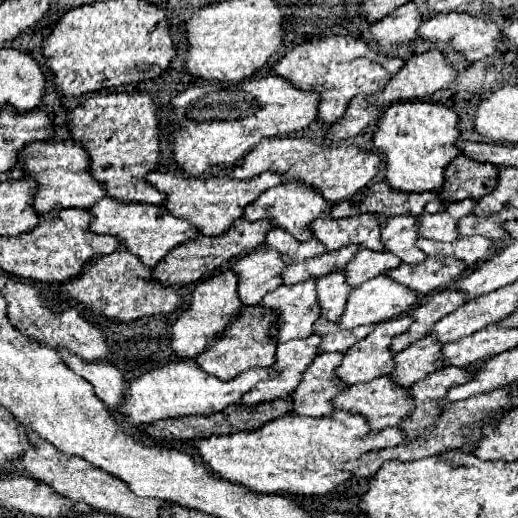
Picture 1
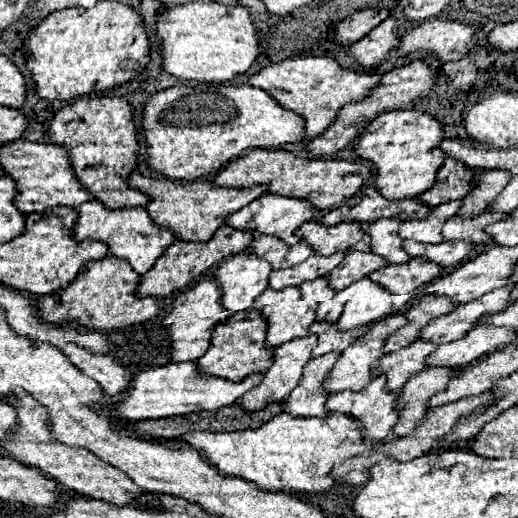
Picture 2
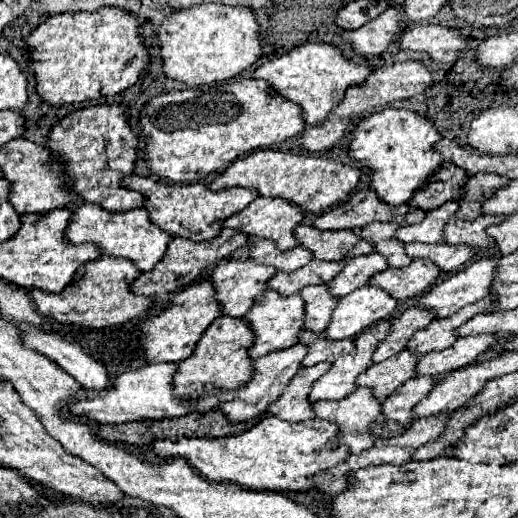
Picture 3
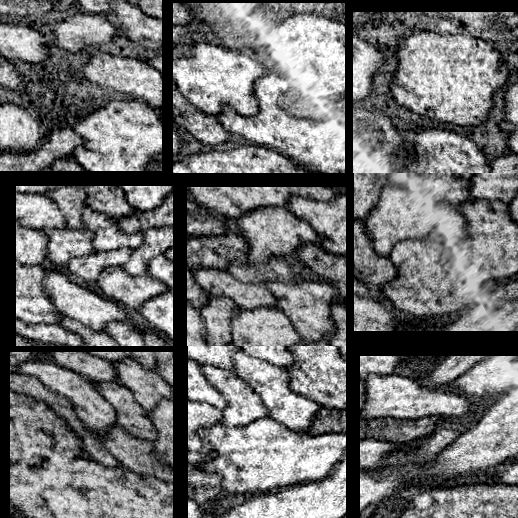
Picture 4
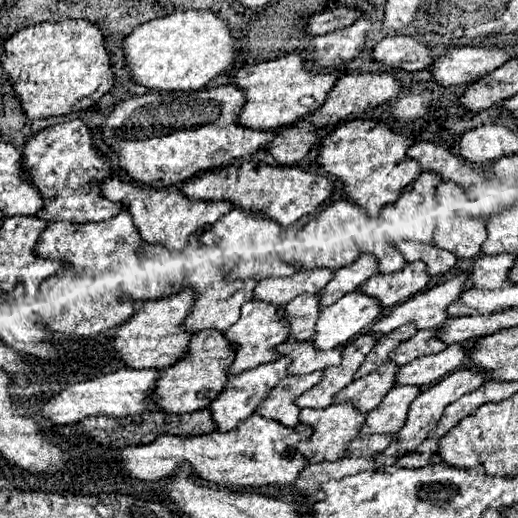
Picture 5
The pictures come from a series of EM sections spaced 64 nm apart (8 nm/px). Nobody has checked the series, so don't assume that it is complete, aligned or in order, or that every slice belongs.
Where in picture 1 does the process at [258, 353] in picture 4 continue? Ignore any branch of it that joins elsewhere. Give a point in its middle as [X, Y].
[297, 304]

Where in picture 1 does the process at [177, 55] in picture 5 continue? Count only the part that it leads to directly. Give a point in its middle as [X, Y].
[232, 40]

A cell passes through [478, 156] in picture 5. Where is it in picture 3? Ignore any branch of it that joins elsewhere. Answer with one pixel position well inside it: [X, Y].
[499, 131]

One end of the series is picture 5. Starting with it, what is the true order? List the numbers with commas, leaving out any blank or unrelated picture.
5, 4, 3, 2, 1

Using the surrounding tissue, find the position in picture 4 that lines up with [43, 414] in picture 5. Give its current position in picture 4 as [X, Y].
[484, 409]

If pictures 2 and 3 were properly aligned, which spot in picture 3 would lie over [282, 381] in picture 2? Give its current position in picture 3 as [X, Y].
[277, 384]

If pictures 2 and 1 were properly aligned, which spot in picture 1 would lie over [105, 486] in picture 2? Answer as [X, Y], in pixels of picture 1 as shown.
[100, 496]

